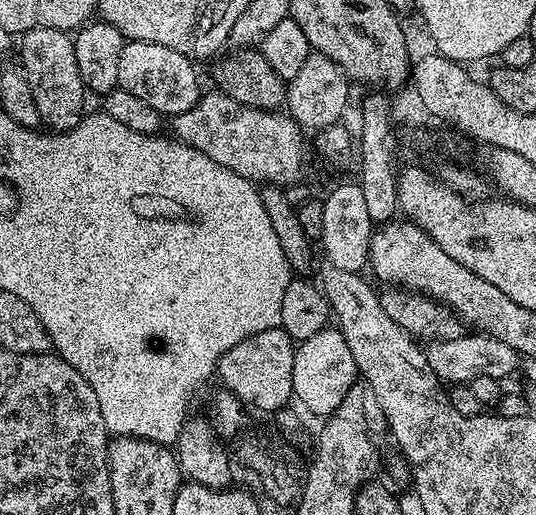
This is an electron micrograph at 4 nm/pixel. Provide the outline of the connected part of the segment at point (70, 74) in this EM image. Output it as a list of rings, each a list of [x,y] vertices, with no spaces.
[[[39,27],[38,29],[30,29],[23,32],[21,41],[18,43],[18,51],[20,47],[20,56],[18,56],[19,62],[24,68],[26,77],[30,81],[30,89],[34,89],[34,105],[38,105],[38,113],[40,114],[41,124],[45,128],[51,129],[53,132],[59,133],[61,131],[69,131],[70,128],[76,127],[80,124],[82,116],[85,114],[86,108],[84,108],[84,95],[86,96],[86,88],[82,81],[82,73],[78,73],[78,61],[74,57],[74,45],[72,44],[73,36],[67,31],[59,31],[58,29],[50,29],[49,27]]]

